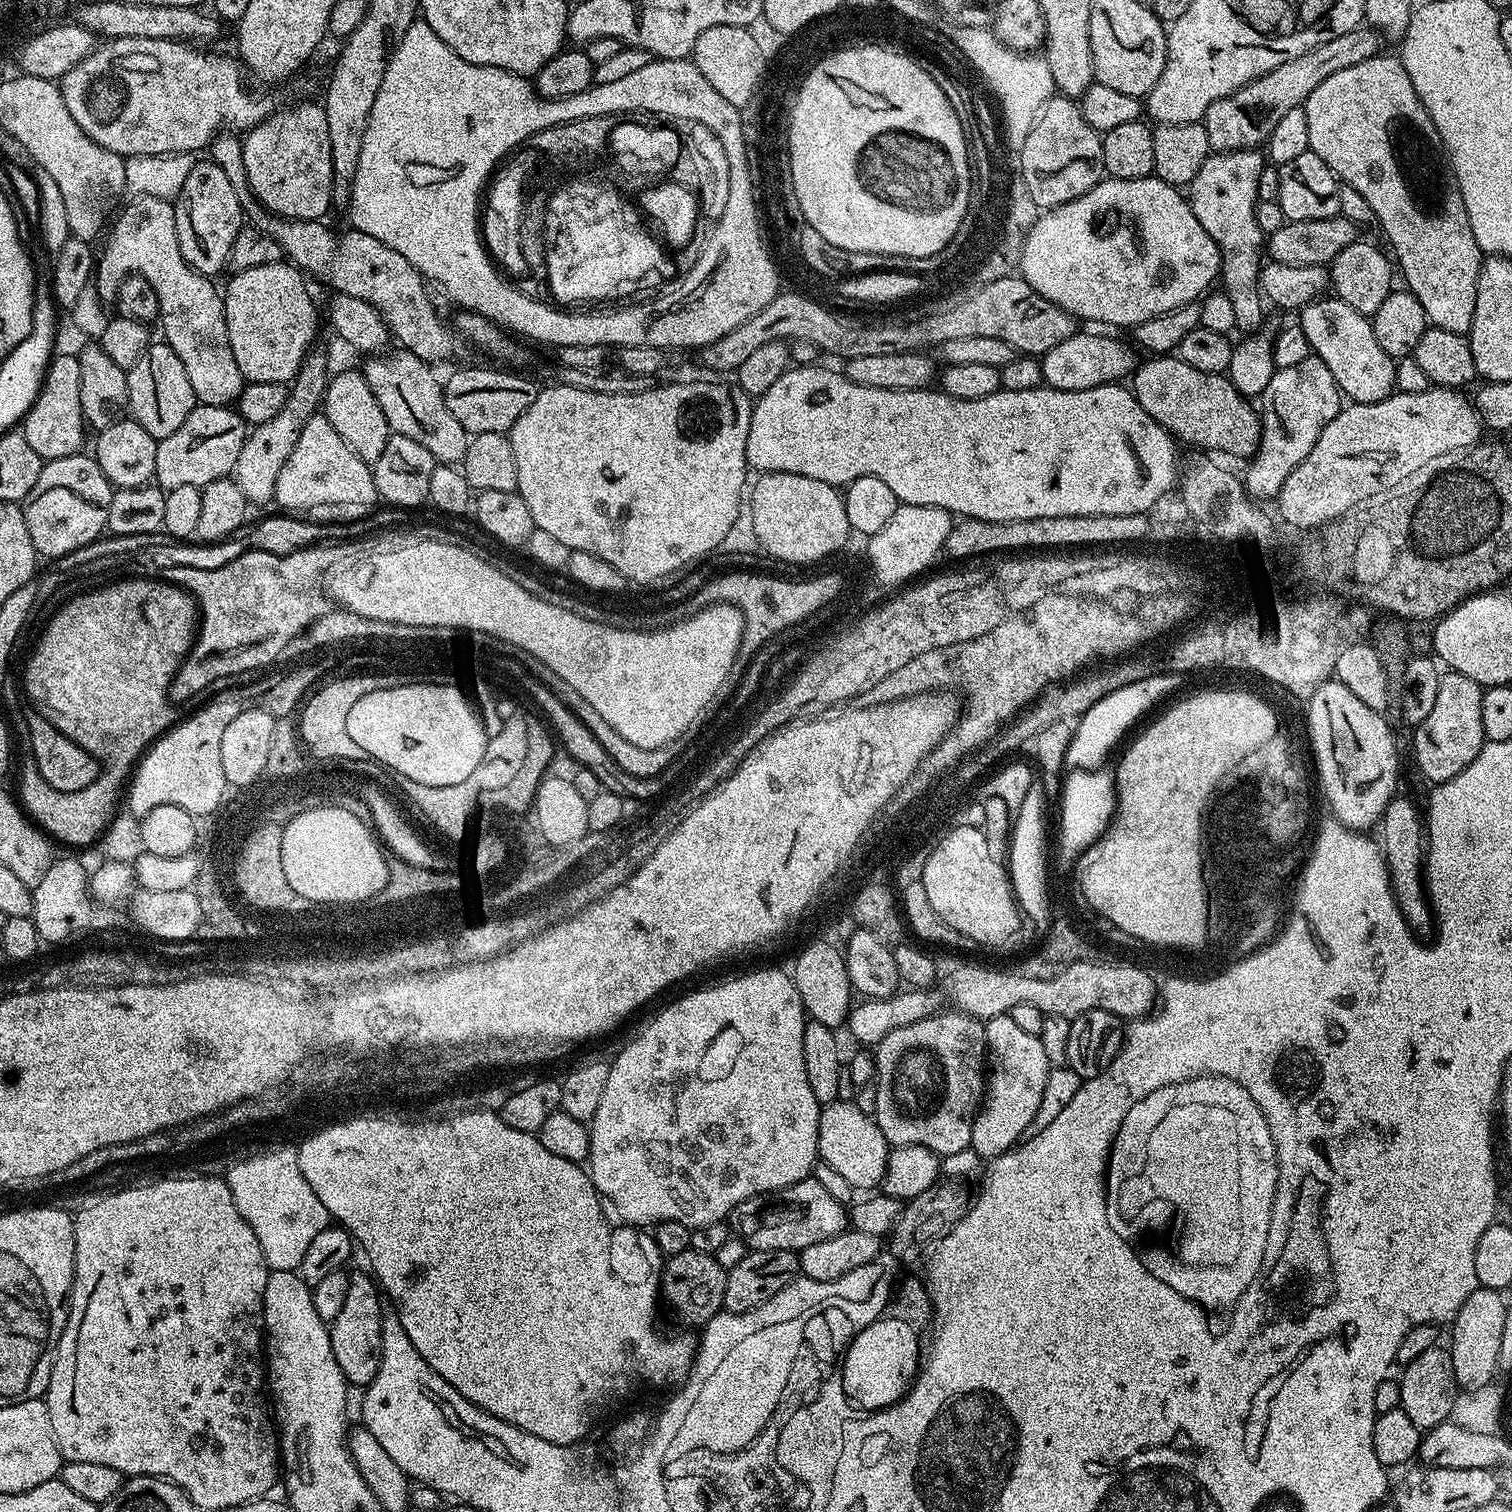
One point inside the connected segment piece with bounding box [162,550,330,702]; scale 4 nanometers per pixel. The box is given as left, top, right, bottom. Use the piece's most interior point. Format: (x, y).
(246, 609)

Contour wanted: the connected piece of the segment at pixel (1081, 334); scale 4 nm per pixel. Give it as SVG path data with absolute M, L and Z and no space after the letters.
M1078 330L1073 336L1058 342L1058 346L1045 352L1040 365L1047 387L1077 392L1131 377L1138 367L1137 361L1132 361L1135 356L1138 356L1138 352L1131 343L1123 344L1112 336L1095 336L1092 332Z

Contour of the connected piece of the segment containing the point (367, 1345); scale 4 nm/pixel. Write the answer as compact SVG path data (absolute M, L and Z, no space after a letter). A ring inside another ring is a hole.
M353 1271L349 1275L348 1285L346 1286L346 1302L342 1305L342 1311L339 1312L338 1318L334 1318L330 1322L334 1358L338 1358L338 1366L342 1370L345 1380L352 1386L356 1386L356 1384L366 1386L372 1381L374 1374L378 1374L378 1366L380 1365L380 1347L382 1346L382 1330L380 1329L382 1307L380 1308L380 1296L382 1300L382 1292L378 1287L377 1281L367 1271L365 1272L355 1273Z

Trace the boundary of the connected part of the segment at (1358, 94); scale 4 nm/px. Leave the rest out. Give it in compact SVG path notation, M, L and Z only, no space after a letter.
M1381 54L1366 62L1358 62L1358 66L1349 66L1347 70L1338 70L1338 74L1330 74L1330 78L1326 78L1326 82L1322 82L1322 86L1318 86L1318 90L1314 90L1314 94L1310 94L1310 98L1302 107L1310 129L1310 142L1308 143L1310 151L1318 154L1318 158L1322 158L1322 162L1326 162L1326 166L1330 166L1330 170L1335 174L1337 180L1354 186L1354 190L1358 190L1358 194L1362 194L1362 198L1366 198L1375 223L1380 223L1381 230L1388 235L1388 240L1392 243L1391 251L1394 253L1399 275L1400 272L1404 275L1404 280L1408 283L1405 284L1407 291L1414 293L1418 302L1422 302L1422 310L1428 316L1429 325L1433 328L1461 334L1471 333L1474 322L1474 306L1476 305L1476 283L1480 277L1482 253L1478 242L1474 242L1474 230L1470 230L1466 206L1462 202L1460 187L1455 174L1452 173L1445 146L1440 141L1440 135L1426 106L1422 106L1422 102L1414 90L1414 82L1410 82L1410 74L1406 74L1402 61L1395 55Z

